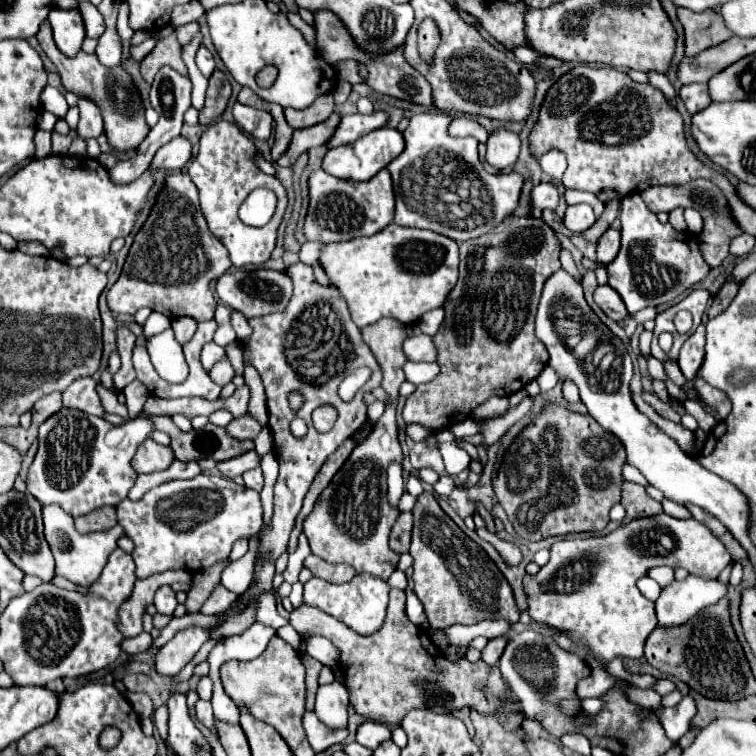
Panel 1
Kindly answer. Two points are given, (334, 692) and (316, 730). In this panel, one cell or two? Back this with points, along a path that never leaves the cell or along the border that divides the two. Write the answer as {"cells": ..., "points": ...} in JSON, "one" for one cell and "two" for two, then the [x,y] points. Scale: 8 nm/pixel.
{"cells":"two","points":[[314,710],[314,713],[316,713],[316,715],[320,718],[320,721],[323,721],[328,727],[331,727],[332,729],[341,729],[347,726]]}

